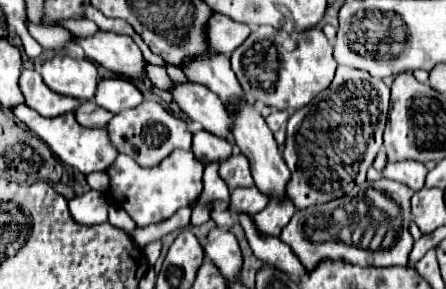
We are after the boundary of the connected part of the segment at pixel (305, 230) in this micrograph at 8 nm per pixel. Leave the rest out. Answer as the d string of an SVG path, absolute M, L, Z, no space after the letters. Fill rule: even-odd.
M402 183L396 187L392 185L388 195L400 205L402 209L402 227L398 231L398 239L396 243L392 243L390 247L380 247L376 251L368 251L368 249L362 249L362 247L354 247L354 245L348 245L344 241L338 241L336 235L328 235L328 217L332 215L334 209L343 207L345 201L350 199L347 195L341 198L330 201L330 203L324 203L320 207L308 207L308 209L302 209L302 211L296 211L294 217L290 219L290 223L282 229L280 233L280 239L292 247L292 251L296 253L296 257L300 259L300 263L312 271L318 267L320 261L324 259L332 259L332 261L344 261L344 263L352 263L352 265L358 265L358 267L394 267L394 265L400 265L400 267L408 267L408 255L412 251L412 235L408 231L410 227L410 221L412 221L412 211L410 211L410 197L412 197L412 191L408 187L404 187Z

